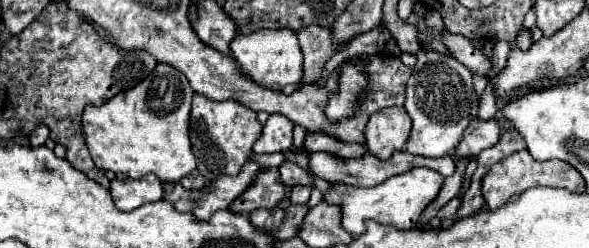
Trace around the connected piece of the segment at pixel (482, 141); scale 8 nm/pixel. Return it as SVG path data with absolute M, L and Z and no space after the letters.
M472 119L472 123L468 123L460 143L456 145L456 155L458 157L476 157L482 149L486 147L494 147L500 139L500 127L496 119Z

